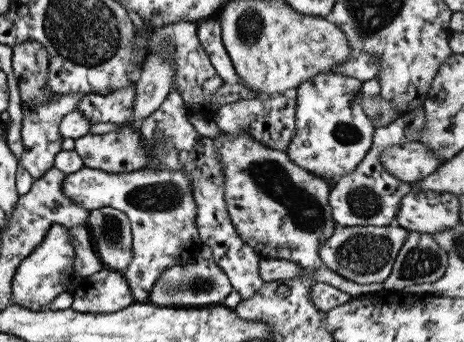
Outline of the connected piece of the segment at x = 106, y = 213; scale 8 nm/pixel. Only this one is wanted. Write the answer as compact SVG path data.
M112 207L89 212L86 226L104 268L124 273L131 261L131 220Z

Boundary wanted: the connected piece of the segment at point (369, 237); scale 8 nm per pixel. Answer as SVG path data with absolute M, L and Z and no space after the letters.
M392 224L388 226L336 226L328 240L318 249L318 256L327 268L356 284L384 283L393 269L396 255L409 231Z

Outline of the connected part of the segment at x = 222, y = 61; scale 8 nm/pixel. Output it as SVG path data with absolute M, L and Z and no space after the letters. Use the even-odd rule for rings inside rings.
M215 15L210 18L198 20L196 25L201 47L209 56L210 62L214 66L218 76L221 76L223 80L232 79L240 83L241 78L234 70L232 61L221 39L221 22L218 17Z

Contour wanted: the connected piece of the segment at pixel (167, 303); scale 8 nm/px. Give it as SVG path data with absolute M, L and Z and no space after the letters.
M196 256L179 265L170 265L160 275L146 303L160 307L204 308L223 305L233 288L227 274L212 260Z

